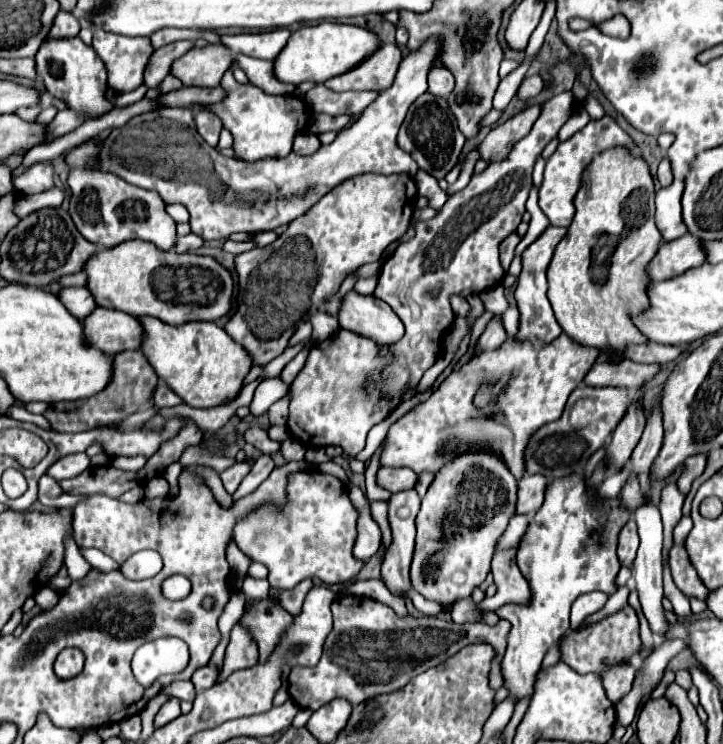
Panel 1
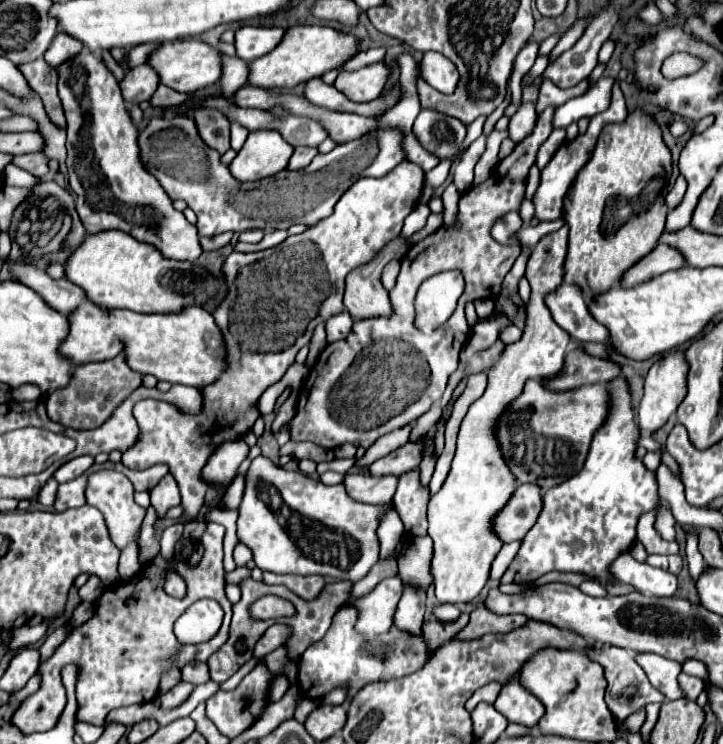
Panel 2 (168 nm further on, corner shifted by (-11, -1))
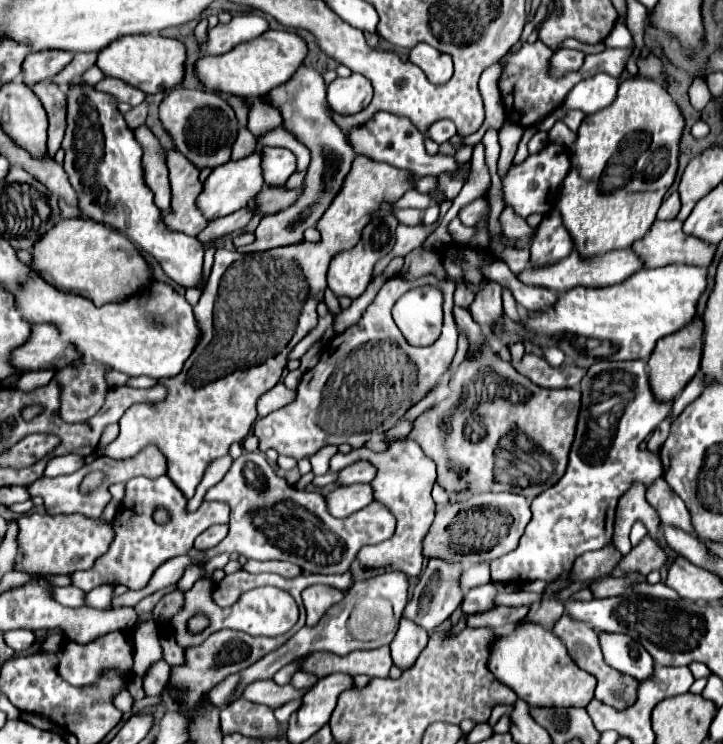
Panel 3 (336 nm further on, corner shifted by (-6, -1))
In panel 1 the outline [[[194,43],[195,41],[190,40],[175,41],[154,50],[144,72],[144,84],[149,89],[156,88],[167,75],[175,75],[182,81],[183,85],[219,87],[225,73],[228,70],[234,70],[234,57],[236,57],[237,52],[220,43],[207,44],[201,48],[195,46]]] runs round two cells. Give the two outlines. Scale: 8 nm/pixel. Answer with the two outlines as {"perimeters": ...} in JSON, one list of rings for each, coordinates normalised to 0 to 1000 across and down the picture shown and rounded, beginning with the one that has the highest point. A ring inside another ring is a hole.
{"perimeters":[[[[263,54],[242,55],[213,67],[199,97],[199,113],[206,120],[219,117],[231,101],[237,101],[239,82],[253,77],[261,66],[268,65],[268,58],[270,55]]],[[[304,58],[286,59],[284,63],[270,62],[260,67],[253,77],[239,82],[237,101],[242,101],[253,114],[270,117],[303,117],[311,98],[324,94],[326,69]]]]}

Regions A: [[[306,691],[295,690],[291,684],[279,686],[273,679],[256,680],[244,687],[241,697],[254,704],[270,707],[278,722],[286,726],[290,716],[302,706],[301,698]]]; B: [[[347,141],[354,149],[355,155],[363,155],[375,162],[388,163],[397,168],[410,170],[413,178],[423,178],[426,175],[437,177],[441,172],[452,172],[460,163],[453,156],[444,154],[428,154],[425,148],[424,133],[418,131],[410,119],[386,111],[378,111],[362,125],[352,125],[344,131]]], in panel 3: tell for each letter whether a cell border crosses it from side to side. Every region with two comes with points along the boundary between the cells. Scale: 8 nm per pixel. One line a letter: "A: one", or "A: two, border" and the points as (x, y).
A: two, border (300, 699), (291, 699), (273, 709)
B: one

